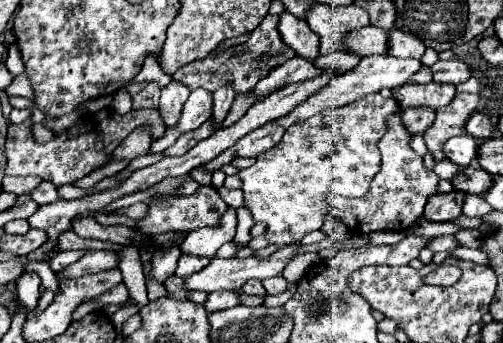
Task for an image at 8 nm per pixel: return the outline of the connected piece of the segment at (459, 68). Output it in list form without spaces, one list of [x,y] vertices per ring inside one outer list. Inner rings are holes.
[[[459,58],[453,60],[439,60],[433,64],[433,80],[439,84],[461,84],[471,76],[471,70]]]

